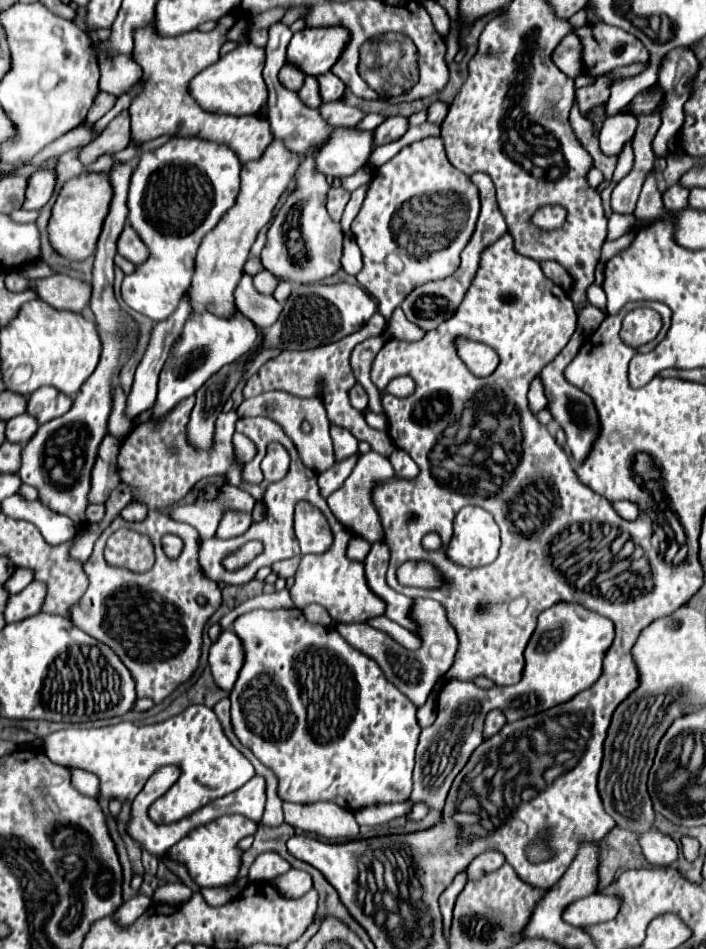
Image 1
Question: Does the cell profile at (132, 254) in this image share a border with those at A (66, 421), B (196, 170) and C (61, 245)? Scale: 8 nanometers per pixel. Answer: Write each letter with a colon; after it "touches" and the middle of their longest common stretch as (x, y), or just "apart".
A: touches (118, 238)
B: touches (142, 241)
C: apart

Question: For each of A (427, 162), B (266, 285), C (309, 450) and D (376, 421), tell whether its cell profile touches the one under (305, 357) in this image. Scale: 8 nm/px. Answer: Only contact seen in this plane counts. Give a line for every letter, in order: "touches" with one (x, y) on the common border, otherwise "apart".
A: touches (383, 316)
B: apart
C: touches (297, 396)
D: touches (371, 426)

